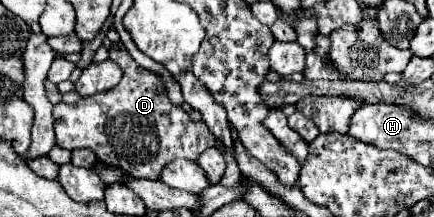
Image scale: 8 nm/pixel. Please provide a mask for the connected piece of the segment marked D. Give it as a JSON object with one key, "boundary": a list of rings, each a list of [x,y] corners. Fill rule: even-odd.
{"boundary":[[[121,40],[111,44],[109,58],[121,66],[121,82],[109,92],[81,98],[75,104],[57,104],[53,110],[57,146],[67,150],[89,148],[101,162],[149,180],[159,180],[163,166],[173,160],[197,160],[201,152],[215,146],[215,136],[207,124],[193,122],[181,106],[171,104],[163,78],[141,68]]]}

